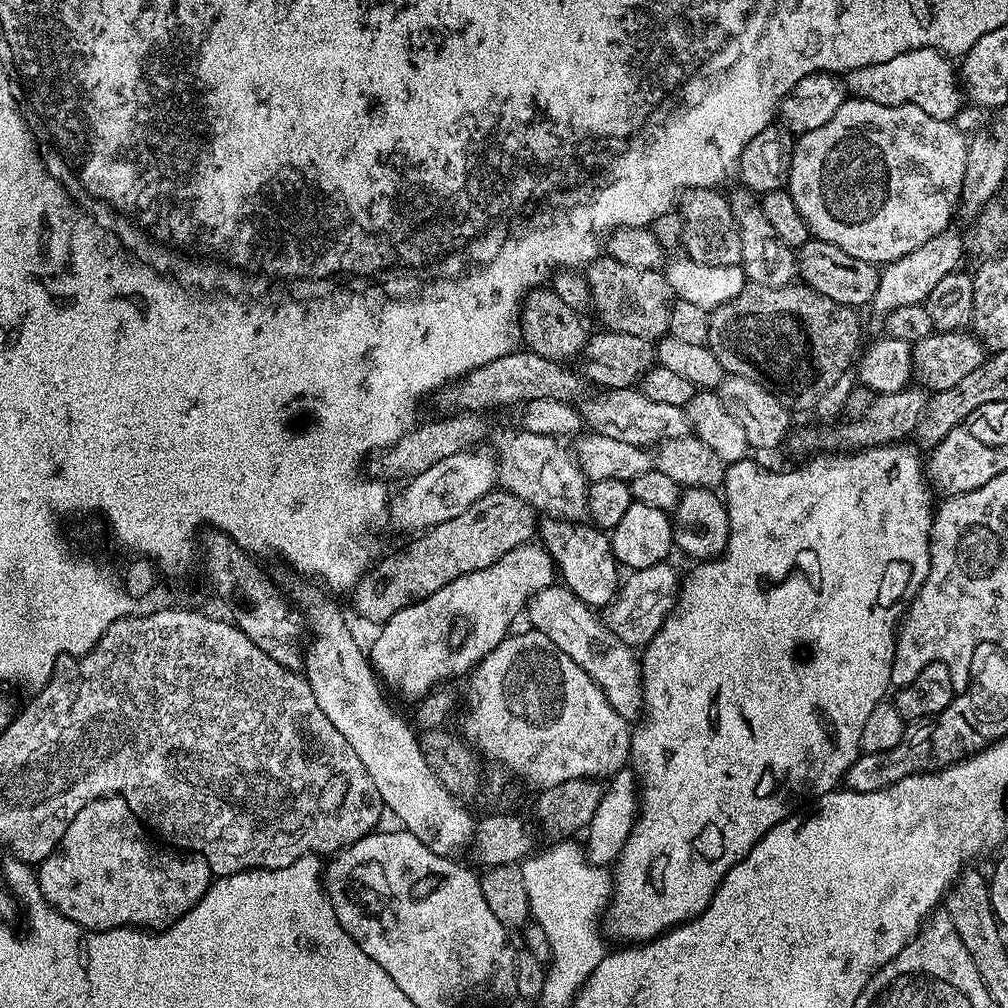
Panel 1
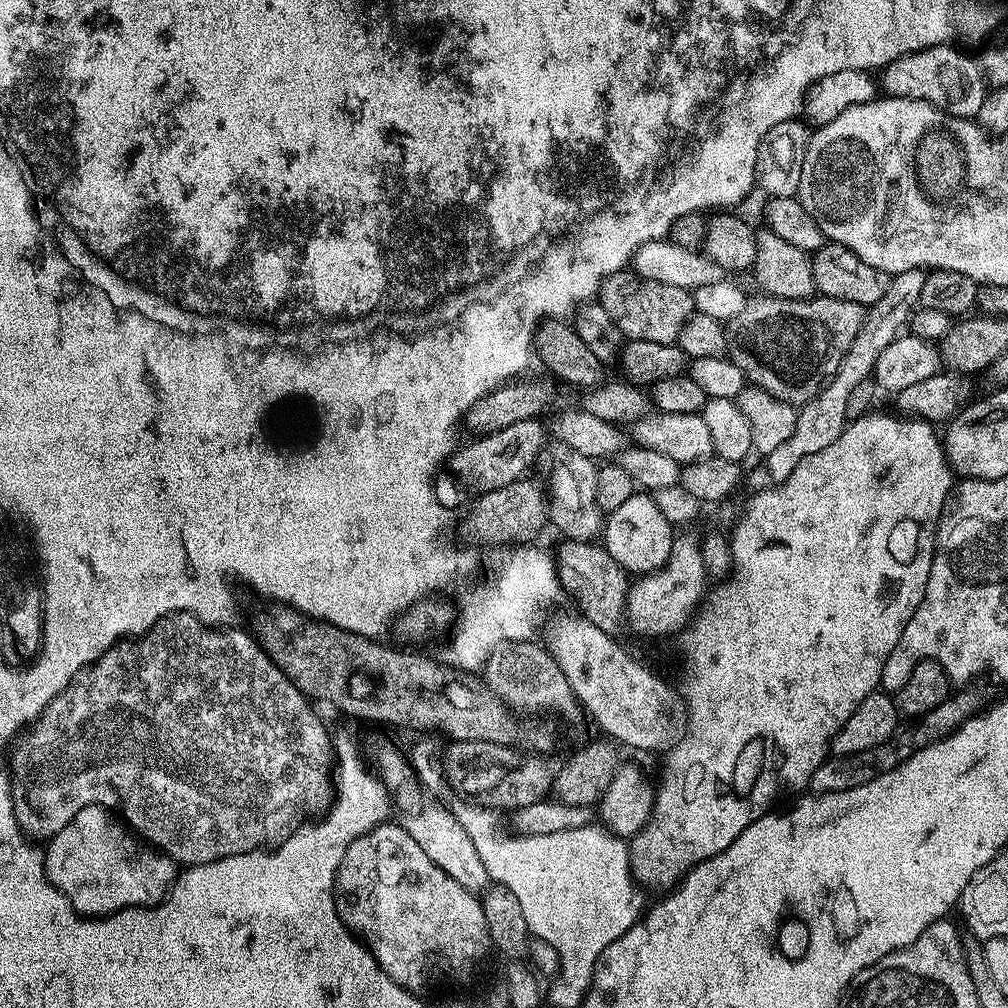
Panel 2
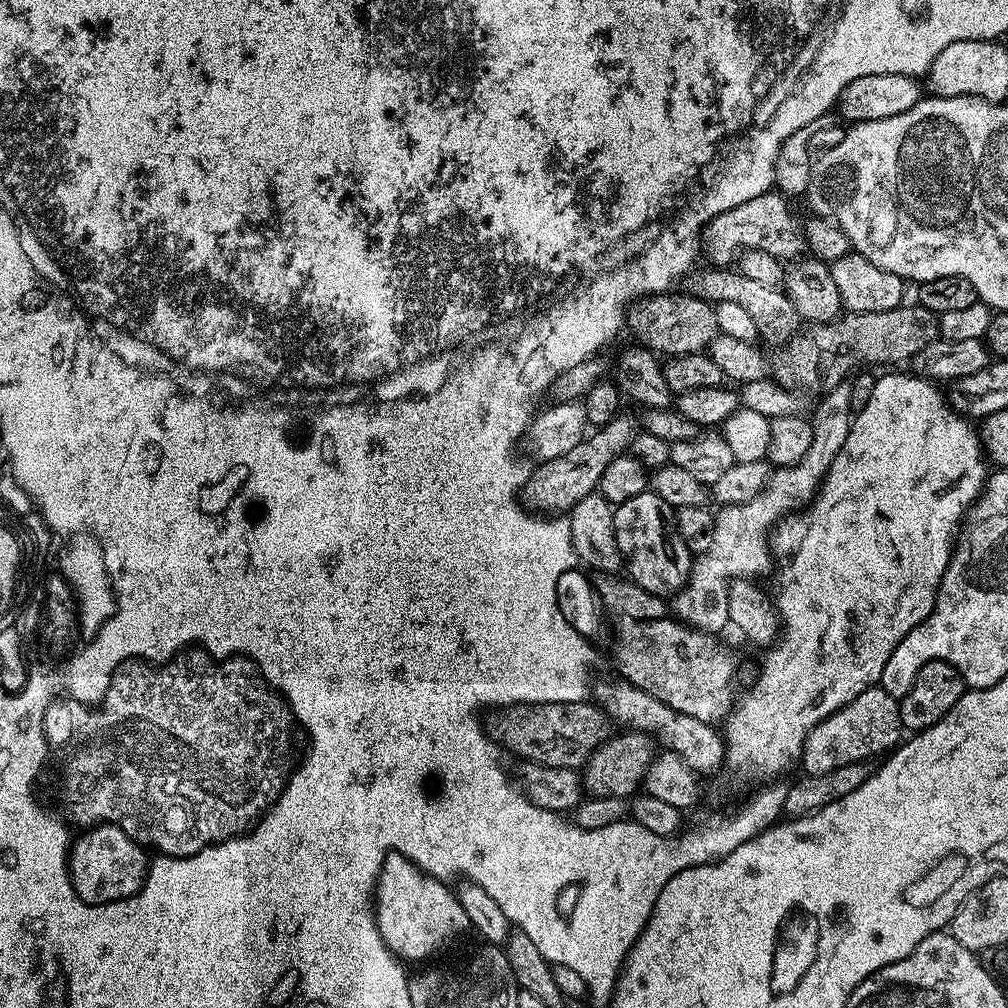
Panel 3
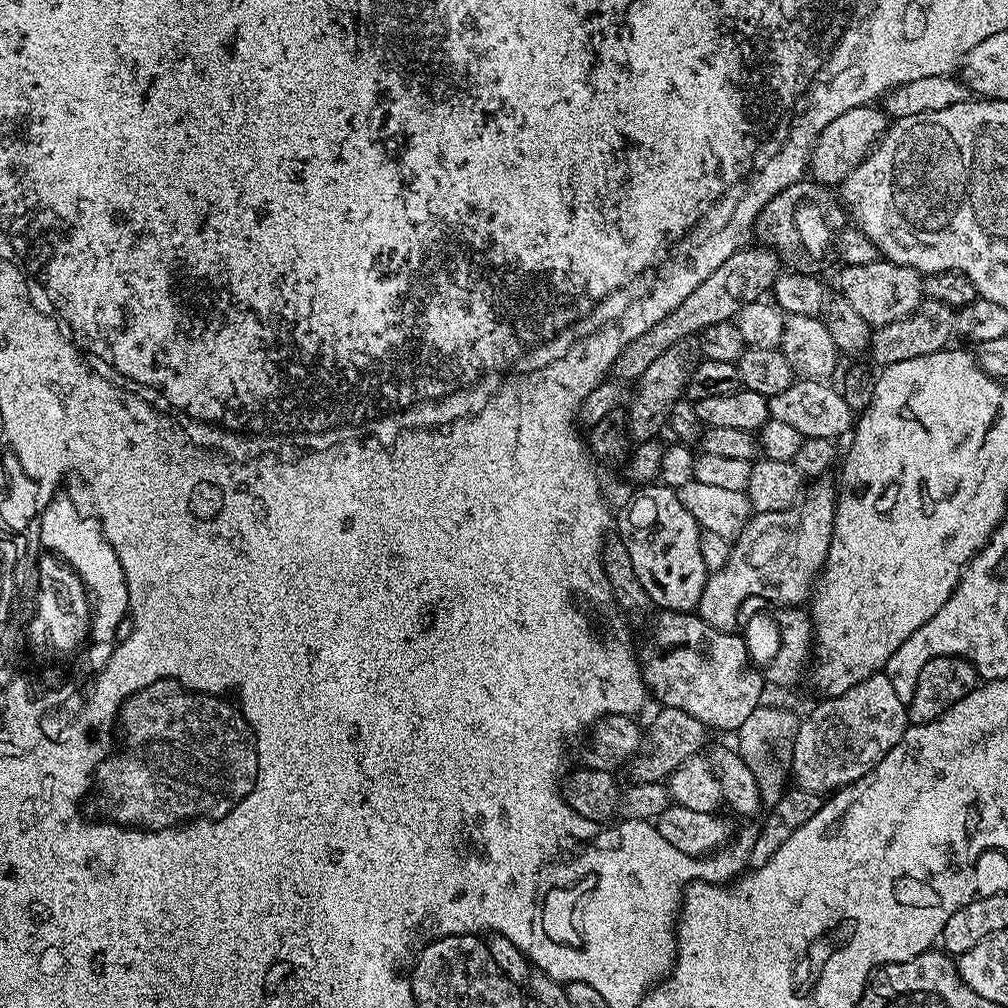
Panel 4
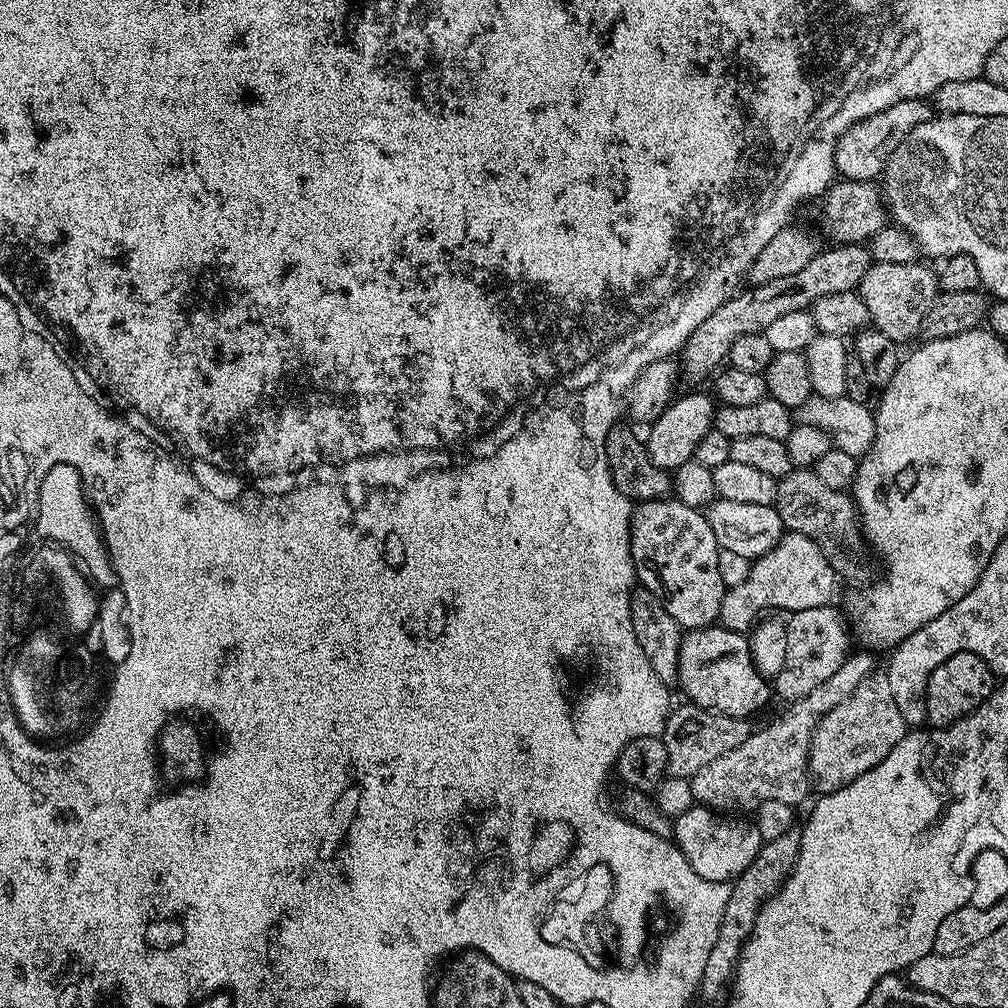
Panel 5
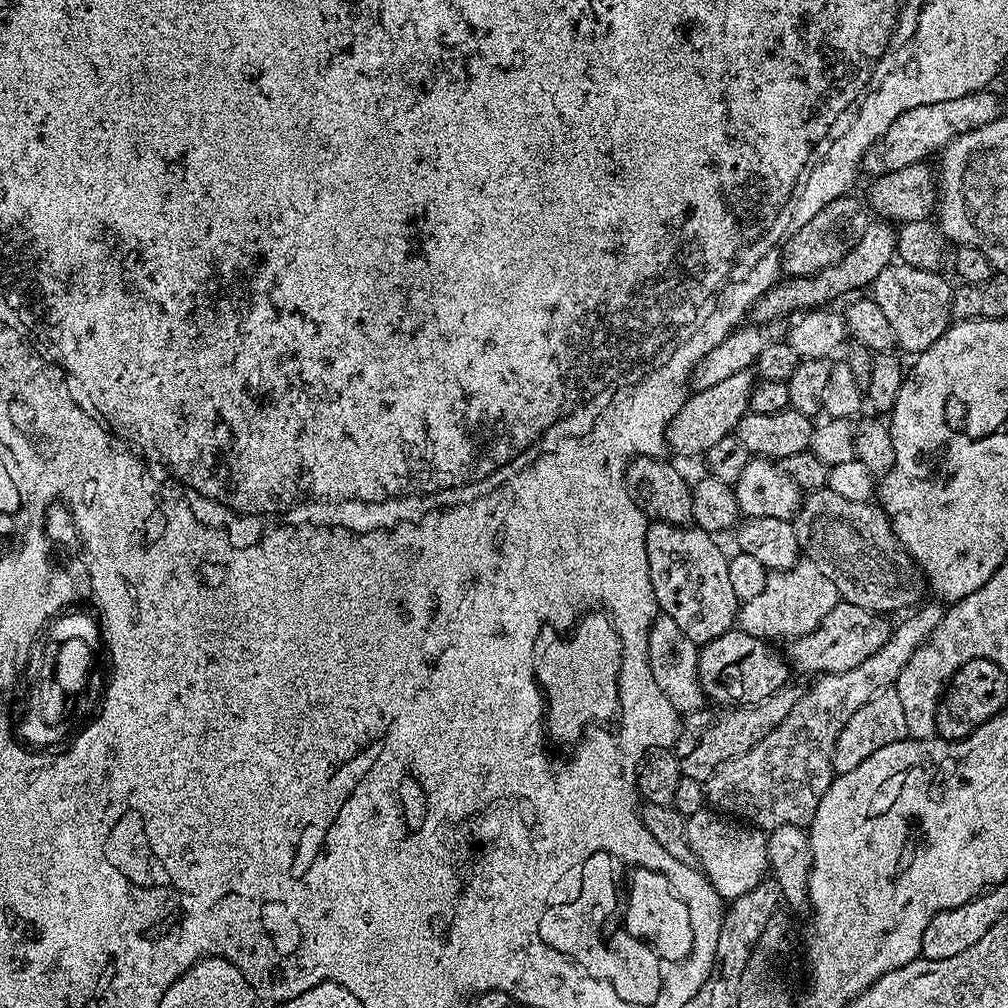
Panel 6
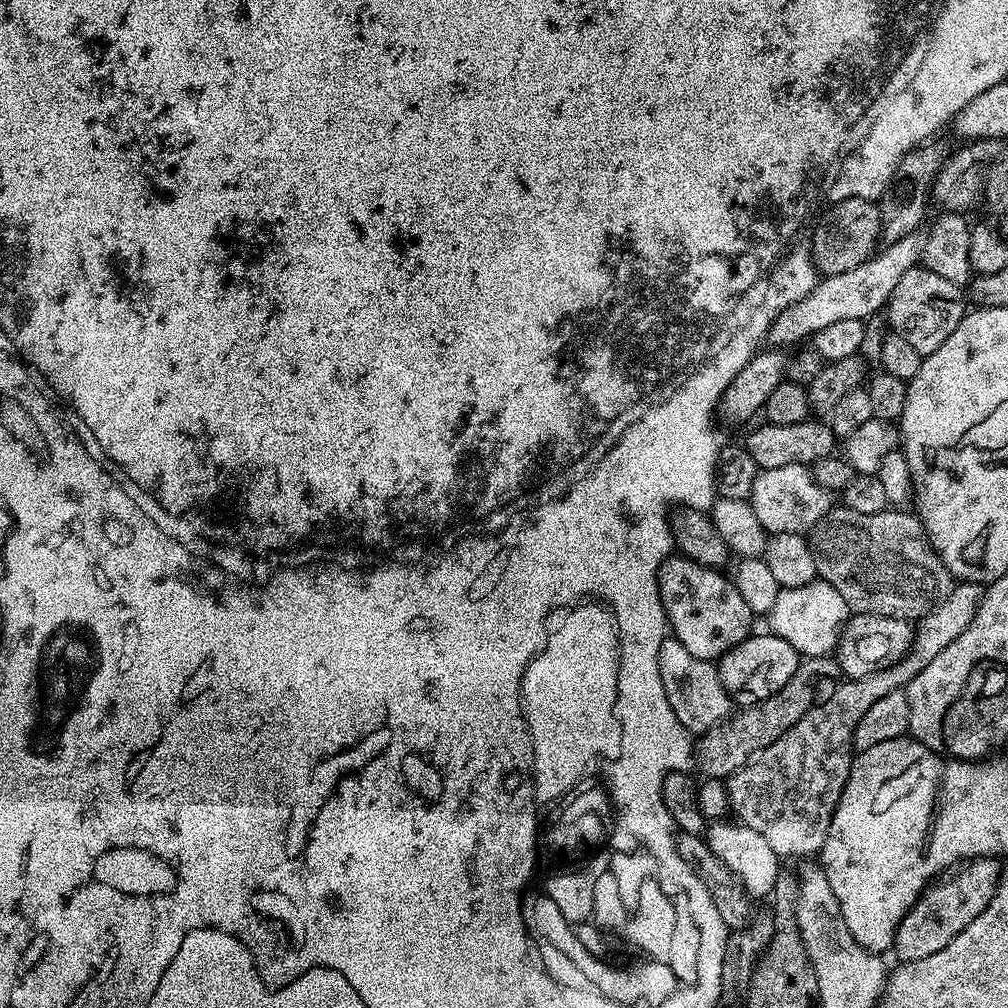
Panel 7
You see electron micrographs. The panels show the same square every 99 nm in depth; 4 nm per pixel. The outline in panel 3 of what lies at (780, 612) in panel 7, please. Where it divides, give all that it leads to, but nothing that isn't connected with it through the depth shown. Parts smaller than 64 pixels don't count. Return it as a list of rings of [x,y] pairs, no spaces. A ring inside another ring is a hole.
[[[845,382],[840,384],[837,388],[831,389],[827,393],[828,396],[824,401],[821,402],[820,406],[816,410],[816,416],[811,417],[812,421],[812,442],[810,444],[810,450],[806,450],[804,457],[798,462],[787,466],[780,466],[771,473],[768,485],[757,494],[754,498],[750,498],[750,502],[742,502],[741,504],[729,504],[721,507],[719,511],[715,513],[716,521],[714,522],[714,542],[710,542],[710,550],[699,553],[692,561],[692,573],[688,576],[688,581],[685,582],[683,588],[679,592],[675,593],[674,600],[674,615],[676,619],[684,621],[685,624],[690,628],[697,628],[703,632],[711,632],[713,634],[720,634],[720,631],[728,624],[728,616],[730,617],[730,595],[728,596],[728,580],[732,580],[735,576],[764,576],[769,575],[770,572],[770,530],[776,527],[777,522],[782,517],[788,515],[793,510],[799,510],[811,501],[812,497],[816,495],[819,487],[823,484],[826,474],[830,470],[830,466],[834,462],[834,458],[838,458],[838,450],[842,450],[842,442],[846,442],[846,434],[850,434],[850,426],[852,425],[853,410],[850,406],[850,388],[851,383]]]

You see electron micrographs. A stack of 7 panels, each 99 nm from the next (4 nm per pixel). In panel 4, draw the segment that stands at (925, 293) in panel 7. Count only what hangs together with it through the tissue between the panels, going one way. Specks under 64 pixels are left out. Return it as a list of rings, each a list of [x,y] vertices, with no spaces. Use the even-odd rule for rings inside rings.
[[[881,258],[866,262],[866,266],[844,264],[841,269],[839,295],[846,302],[850,302],[854,311],[866,318],[866,322],[871,324],[873,329],[906,318],[919,306],[921,300],[925,299],[921,273],[910,266],[902,266]]]

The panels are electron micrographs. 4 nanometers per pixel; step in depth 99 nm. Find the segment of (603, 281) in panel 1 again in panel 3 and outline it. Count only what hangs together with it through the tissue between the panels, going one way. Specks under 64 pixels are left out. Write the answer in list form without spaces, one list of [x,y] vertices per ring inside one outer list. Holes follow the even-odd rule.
[[[657,294],[635,301],[626,312],[627,327],[629,329],[632,327],[652,352],[656,354],[665,352],[665,357],[668,358],[704,352],[711,346],[714,337],[721,335],[715,307],[695,294],[672,295]]]

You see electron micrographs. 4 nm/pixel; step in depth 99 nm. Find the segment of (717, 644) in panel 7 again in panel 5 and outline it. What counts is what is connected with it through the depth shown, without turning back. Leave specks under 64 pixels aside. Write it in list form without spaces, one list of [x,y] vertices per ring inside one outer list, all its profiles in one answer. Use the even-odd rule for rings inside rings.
[[[675,498],[637,503],[632,510],[630,550],[639,587],[650,590],[666,606],[666,614],[678,622],[680,629],[710,628],[719,621],[726,591],[718,571],[721,547],[701,509],[686,506]]]

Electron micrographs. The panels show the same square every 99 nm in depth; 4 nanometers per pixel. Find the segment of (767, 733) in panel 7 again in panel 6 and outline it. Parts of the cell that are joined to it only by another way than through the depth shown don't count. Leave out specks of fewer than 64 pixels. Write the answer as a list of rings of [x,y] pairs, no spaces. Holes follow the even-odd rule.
[[[785,686],[779,688],[770,698],[766,698],[760,704],[745,704],[743,706],[705,706],[698,712],[689,712],[683,717],[680,725],[680,734],[676,737],[674,751],[680,759],[681,776],[689,776],[695,780],[704,782],[718,766],[722,766],[732,756],[746,754],[774,726],[778,726],[794,710],[794,706],[800,701],[801,689]]]

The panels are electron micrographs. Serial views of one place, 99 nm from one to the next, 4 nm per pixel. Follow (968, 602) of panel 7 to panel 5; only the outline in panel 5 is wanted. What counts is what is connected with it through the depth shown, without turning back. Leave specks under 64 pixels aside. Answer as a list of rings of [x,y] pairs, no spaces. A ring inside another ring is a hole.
[[[868,650],[853,651],[844,664],[822,682],[822,686],[810,690],[806,698],[791,701],[781,716],[774,717],[765,728],[757,727],[742,746],[702,766],[698,774],[690,777],[693,801],[724,814],[740,814],[743,808],[755,809],[761,800],[799,806],[808,796],[808,784],[810,788],[808,751],[814,730],[823,716],[854,694],[856,687],[872,675],[877,667],[872,656],[875,655]]]

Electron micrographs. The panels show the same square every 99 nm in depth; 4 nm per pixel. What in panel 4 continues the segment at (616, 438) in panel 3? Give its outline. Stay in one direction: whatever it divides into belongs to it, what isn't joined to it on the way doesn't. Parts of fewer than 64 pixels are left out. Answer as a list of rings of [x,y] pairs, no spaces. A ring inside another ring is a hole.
[[[691,339],[679,340],[677,344],[670,346],[670,350],[662,350],[662,354],[658,354],[658,358],[654,358],[654,362],[646,366],[646,374],[635,381],[634,391],[626,408],[628,435],[633,441],[655,440],[661,435],[660,431],[664,432],[669,427],[671,407],[685,395],[688,379],[692,376],[692,343]]]

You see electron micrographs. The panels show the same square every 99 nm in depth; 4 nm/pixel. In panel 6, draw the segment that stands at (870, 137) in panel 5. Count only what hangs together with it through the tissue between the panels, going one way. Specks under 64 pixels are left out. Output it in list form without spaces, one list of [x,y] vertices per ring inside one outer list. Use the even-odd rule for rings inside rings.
[[[992,90],[974,92],[962,98],[950,98],[946,102],[930,102],[930,106],[914,106],[914,110],[903,112],[892,123],[890,130],[886,130],[886,134],[882,134],[869,146],[862,161],[863,171],[868,171],[869,177],[875,178],[927,161],[931,152],[939,153],[951,140],[999,120],[1001,116],[1000,100]]]

